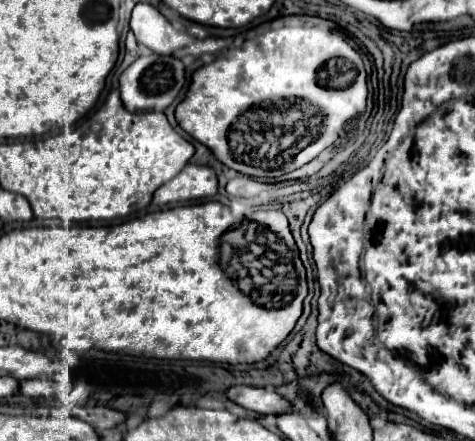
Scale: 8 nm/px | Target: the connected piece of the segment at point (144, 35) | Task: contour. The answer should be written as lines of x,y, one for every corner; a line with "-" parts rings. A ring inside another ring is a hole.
138,3
134,7
130,29
138,43
142,43
154,53
164,53
164,55
200,57
204,53
218,53
228,47
228,41
222,37
196,39
176,31
170,21
150,3

